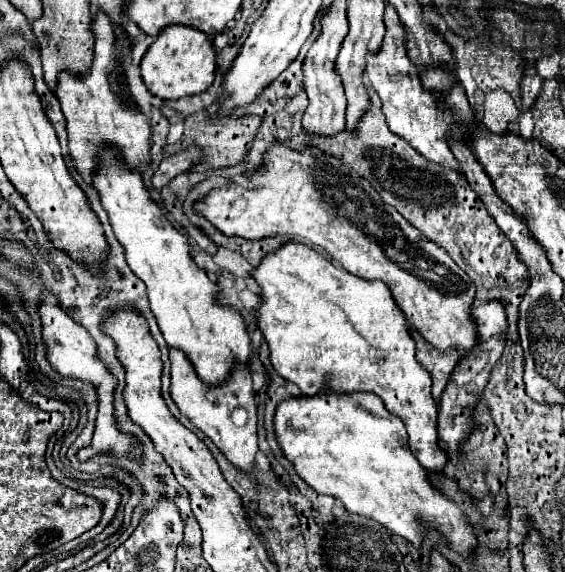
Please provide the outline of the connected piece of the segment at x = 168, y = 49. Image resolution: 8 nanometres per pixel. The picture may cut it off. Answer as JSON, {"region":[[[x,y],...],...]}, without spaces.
{"region":[[[185,25],[165,27],[141,59],[141,77],[147,89],[161,99],[181,99],[203,93],[215,77],[215,51],[211,39]]]}

